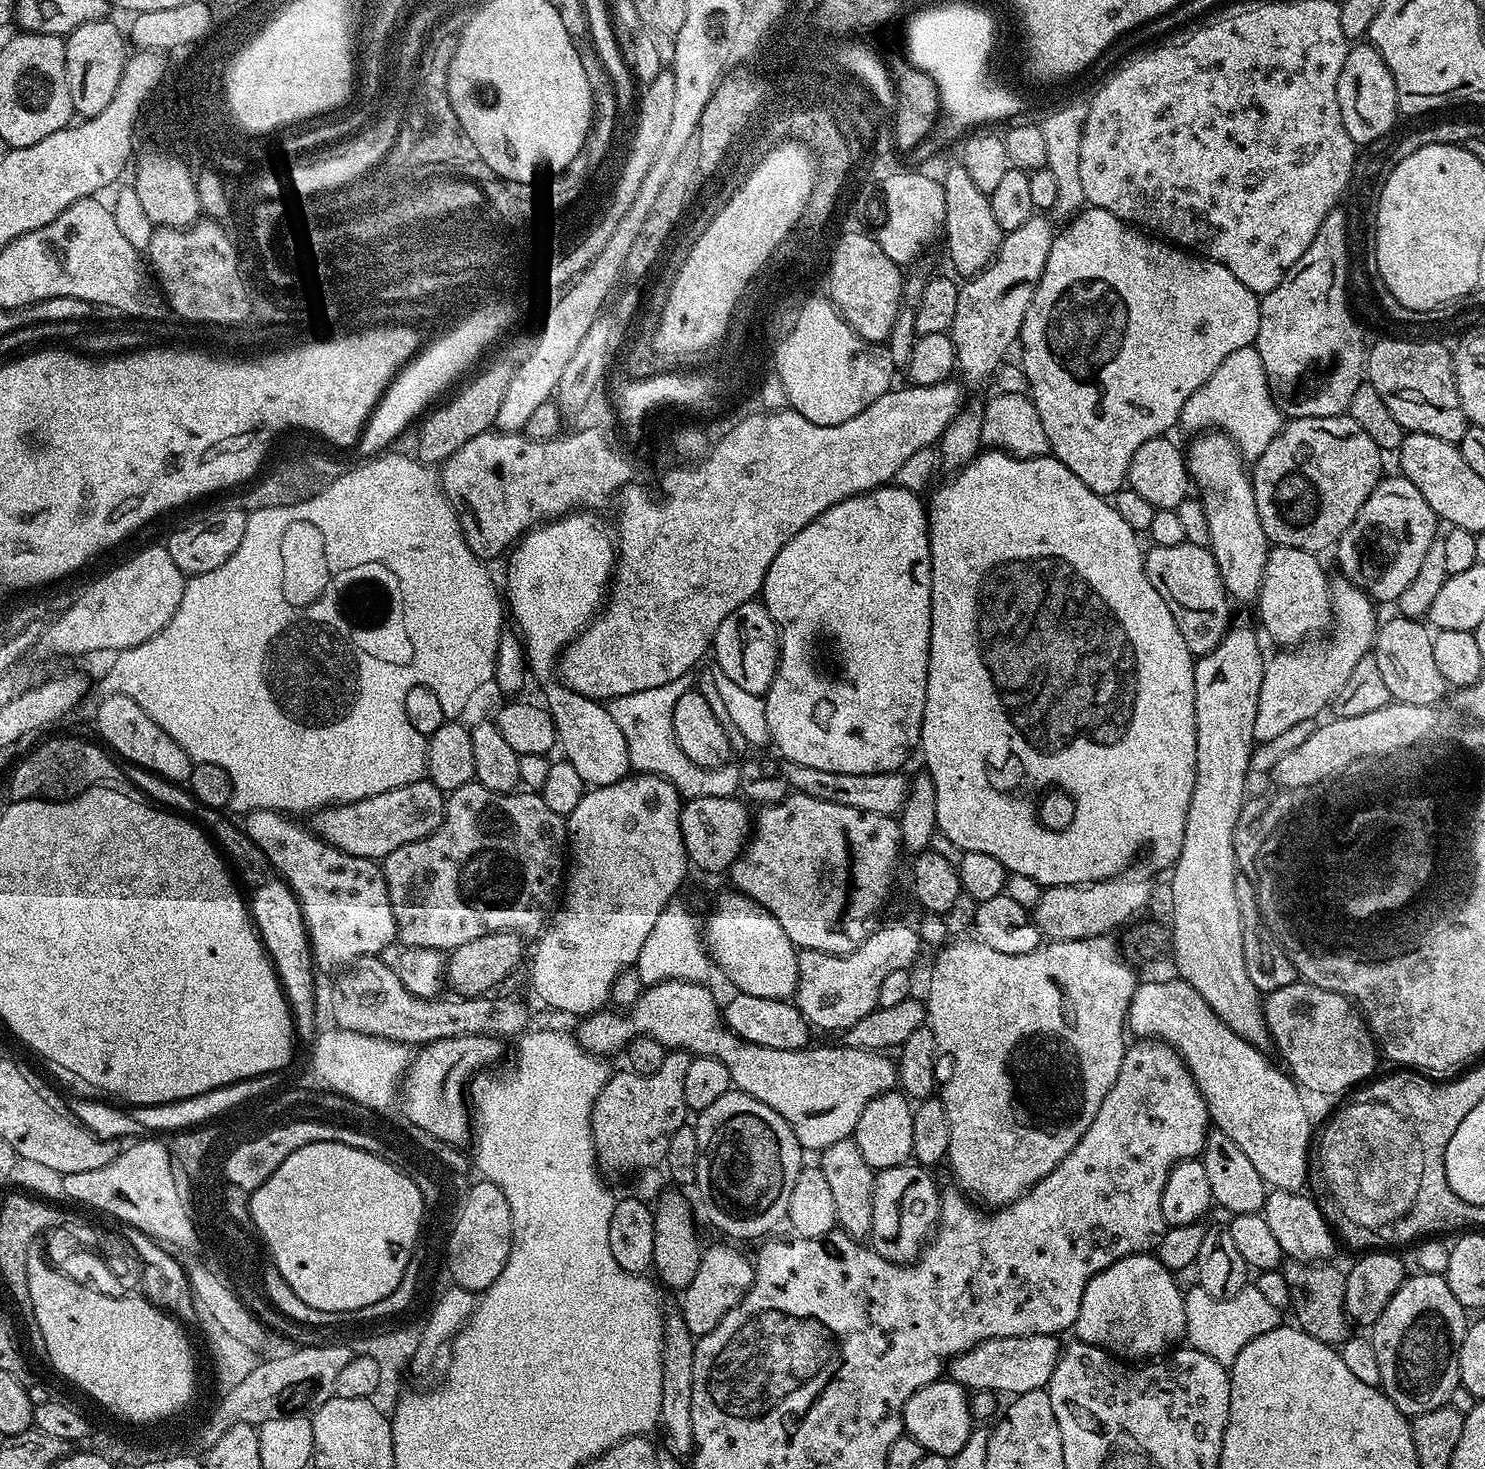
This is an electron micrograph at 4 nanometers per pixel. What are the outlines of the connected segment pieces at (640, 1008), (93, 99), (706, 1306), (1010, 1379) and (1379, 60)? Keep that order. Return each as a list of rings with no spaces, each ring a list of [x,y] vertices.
[[[667,980],[661,984],[654,984],[645,987],[644,992],[638,998],[638,1002],[633,1008],[629,1008],[624,1011],[616,1010],[601,1010],[599,1012],[592,1013],[591,1016],[585,1016],[579,1021],[580,1024],[574,1029],[574,1035],[580,1046],[586,1049],[587,1052],[592,1052],[594,1055],[601,1058],[608,1058],[611,1052],[627,1049],[628,1043],[632,1041],[635,1036],[649,1036],[654,1038],[658,1042],[662,1042],[662,1046],[669,1050],[683,1050],[692,1056],[709,1056],[710,1058],[718,1058],[718,1062],[726,1062],[726,1070],[730,1070],[730,1078],[733,1085],[739,1091],[744,1092],[750,1098],[758,1098],[758,1102],[762,1102],[766,1106],[770,1106],[770,1110],[774,1110],[779,1116],[785,1120],[785,1122],[791,1126],[794,1130],[794,1134],[798,1138],[801,1149],[810,1151],[813,1154],[819,1154],[824,1149],[834,1146],[834,1142],[842,1142],[849,1139],[856,1131],[856,1123],[858,1118],[862,1118],[862,1110],[866,1110],[866,1106],[874,1098],[878,1098],[884,1092],[893,1091],[897,1087],[898,1081],[896,1079],[896,1065],[891,1055],[881,1054],[878,1052],[867,1052],[861,1048],[845,1048],[843,1046],[837,1046],[837,1048],[815,1048],[815,1046],[809,1046],[807,1048],[800,1048],[797,1052],[794,1050],[774,1050],[770,1046],[758,1046],[754,1042],[746,1042],[742,1038],[738,1038],[729,1030],[727,1024],[724,1023],[724,1017],[722,1015],[721,1005],[716,1005],[716,996],[708,989],[707,983],[701,982],[695,984],[689,980]]]
[[[112,18],[82,22],[82,26],[68,33],[64,40],[64,49],[66,82],[70,86],[73,113],[86,117],[102,114],[110,98],[114,98],[114,90],[118,90],[118,82],[124,73],[124,63],[130,55],[125,33]]]
[[[712,1244],[703,1249],[700,1253],[698,1270],[695,1277],[691,1279],[690,1286],[682,1290],[684,1296],[678,1304],[678,1311],[684,1315],[684,1321],[688,1329],[692,1331],[693,1337],[699,1338],[710,1334],[718,1322],[750,1290],[754,1282],[754,1264],[751,1259],[748,1260],[736,1248],[731,1248],[728,1244]]]
[[[1046,1334],[1010,1338],[995,1336],[955,1356],[947,1365],[946,1372],[952,1381],[963,1384],[965,1389],[997,1394],[1009,1392],[1009,1397],[1015,1398],[1030,1390],[1047,1389],[1062,1351],[1062,1344],[1058,1341],[1056,1336]]]
[[[1360,42],[1349,47],[1348,57],[1342,66],[1342,74],[1338,74],[1336,89],[1338,90],[1338,110],[1342,110],[1342,126],[1346,126],[1346,134],[1350,134],[1350,138],[1357,146],[1372,144],[1375,140],[1382,139],[1391,130],[1392,123],[1395,122],[1396,116],[1398,117],[1394,78],[1386,66],[1382,54],[1378,54],[1378,50],[1371,44]]]

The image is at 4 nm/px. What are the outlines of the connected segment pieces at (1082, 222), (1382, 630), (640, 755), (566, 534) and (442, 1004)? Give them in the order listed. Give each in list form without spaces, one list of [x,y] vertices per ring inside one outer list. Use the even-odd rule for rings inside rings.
[[[1085,207],[1079,214],[1073,216],[1068,224],[1061,227],[1059,231],[1053,235],[1052,245],[1050,246],[1050,254],[1046,258],[1046,266],[1042,270],[1042,278],[1038,282],[1038,286],[1034,290],[1034,298],[1030,298],[1030,306],[1026,306],[1026,318],[1022,322],[1022,330],[1018,341],[1018,352],[1020,348],[1019,363],[1023,367],[1025,378],[1028,380],[1028,392],[1030,399],[1037,408],[1039,417],[1042,420],[1042,427],[1046,432],[1046,438],[1049,439],[1051,455],[1062,462],[1062,466],[1066,466],[1066,470],[1070,470],[1070,474],[1075,474],[1078,478],[1082,478],[1082,482],[1086,482],[1086,486],[1090,486],[1090,490],[1094,490],[1094,494],[1111,498],[1125,487],[1128,471],[1130,470],[1130,462],[1134,458],[1134,454],[1138,450],[1138,446],[1142,446],[1142,442],[1150,442],[1155,436],[1162,436],[1171,433],[1171,428],[1177,427],[1182,410],[1186,406],[1186,402],[1193,396],[1202,385],[1210,378],[1210,374],[1214,374],[1214,370],[1218,370],[1218,366],[1222,366],[1222,362],[1226,362],[1226,358],[1230,358],[1230,354],[1234,354],[1234,350],[1242,350],[1251,347],[1257,338],[1258,324],[1261,322],[1259,295],[1250,291],[1246,286],[1242,286],[1242,282],[1238,282],[1238,278],[1234,278],[1234,274],[1230,274],[1230,270],[1226,270],[1226,266],[1222,266],[1218,262],[1209,260],[1199,254],[1193,254],[1191,251],[1185,250],[1179,246],[1173,246],[1171,243],[1165,242],[1160,238],[1149,238],[1143,231],[1137,230],[1135,227],[1129,226],[1123,220],[1118,219],[1114,214],[1110,214],[1101,208]]]
[[[1393,614],[1388,621],[1376,629],[1374,655],[1378,658],[1378,667],[1382,679],[1390,689],[1393,701],[1410,706],[1439,705],[1445,698],[1444,691],[1449,691],[1446,678],[1442,678],[1434,658],[1432,645],[1433,633],[1427,623],[1410,616]]]
[[[687,675],[674,679],[665,686],[619,696],[607,703],[606,710],[626,740],[628,763],[633,771],[666,778],[679,790],[683,799],[733,796],[740,787],[739,765],[729,762],[722,767],[700,767],[686,758],[674,736],[674,705],[682,694],[691,691],[690,681],[691,677]]]
[[[592,510],[569,512],[566,516],[553,518],[533,527],[507,553],[508,581],[502,584],[506,593],[506,608],[510,613],[511,623],[512,620],[516,623],[515,631],[523,641],[527,667],[531,675],[536,675],[540,682],[553,679],[564,649],[596,619],[605,603],[606,589],[614,575],[617,559],[618,545],[609,521],[607,524],[606,521],[599,520]]]
[[[364,956],[341,975],[345,976],[336,984],[335,1023],[339,1027],[358,1034],[398,1041],[409,1046],[423,1046],[447,1037],[489,1036],[492,1039],[507,1040],[506,1038],[512,1036],[519,1037],[529,1027],[528,1010],[518,1000],[494,998],[495,996],[489,995],[451,998],[452,1000],[420,998],[412,995],[402,984],[397,971],[382,961],[381,957]]]

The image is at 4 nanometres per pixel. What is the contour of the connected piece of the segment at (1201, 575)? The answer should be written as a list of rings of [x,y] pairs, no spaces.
[[[1187,542],[1178,546],[1152,546],[1145,551],[1144,569],[1150,578],[1150,586],[1158,590],[1162,602],[1166,602],[1170,614],[1174,614],[1174,622],[1182,638],[1186,638],[1186,646],[1193,657],[1199,658],[1214,650],[1233,623],[1233,605],[1211,547],[1203,548]]]

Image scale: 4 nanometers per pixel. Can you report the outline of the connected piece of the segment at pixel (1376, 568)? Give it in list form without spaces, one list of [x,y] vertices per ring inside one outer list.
[[[1402,474],[1385,475],[1376,488],[1366,498],[1362,510],[1350,522],[1334,545],[1336,560],[1340,563],[1343,579],[1354,586],[1364,589],[1373,601],[1399,601],[1402,590],[1414,582],[1426,550],[1430,550],[1433,540],[1437,539],[1438,518],[1430,510],[1430,502],[1422,498],[1418,486]]]

